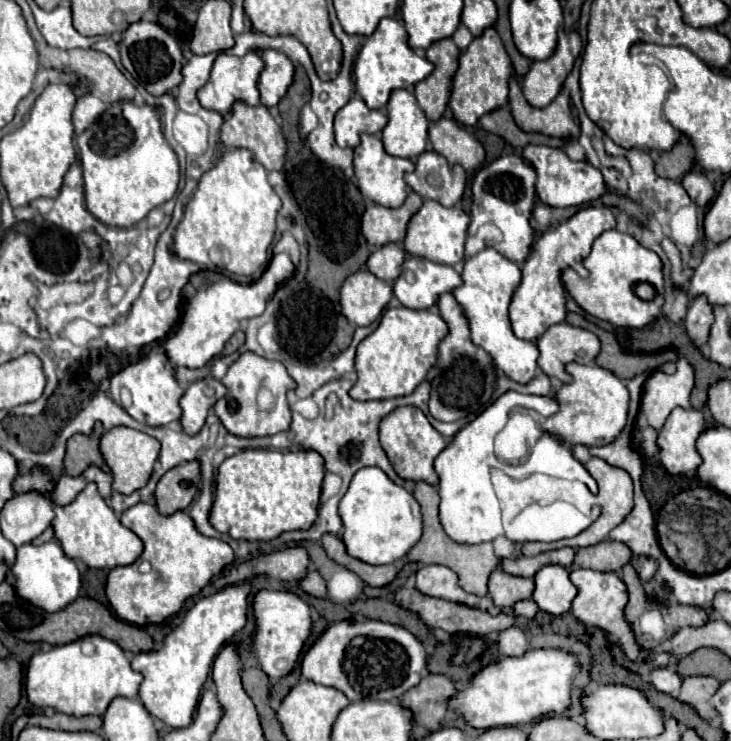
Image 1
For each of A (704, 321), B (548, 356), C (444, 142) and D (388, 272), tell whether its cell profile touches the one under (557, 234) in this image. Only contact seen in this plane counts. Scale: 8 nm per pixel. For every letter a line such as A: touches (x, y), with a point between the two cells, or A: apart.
A: apart
B: touches (547, 328)
C: apart
D: apart

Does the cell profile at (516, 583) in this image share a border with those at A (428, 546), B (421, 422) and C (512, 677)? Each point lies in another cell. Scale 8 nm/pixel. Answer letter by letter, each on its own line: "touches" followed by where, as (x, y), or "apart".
A: touches (488, 580)
B: apart
C: apart

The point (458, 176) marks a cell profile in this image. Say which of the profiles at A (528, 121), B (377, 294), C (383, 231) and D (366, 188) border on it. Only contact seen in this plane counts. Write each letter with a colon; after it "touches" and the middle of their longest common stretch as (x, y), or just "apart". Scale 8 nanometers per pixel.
A: apart
B: apart
C: touches (416, 192)
D: touches (406, 173)

